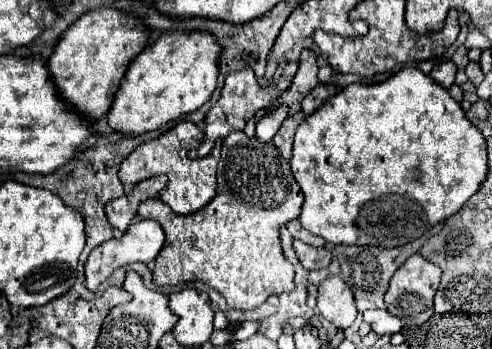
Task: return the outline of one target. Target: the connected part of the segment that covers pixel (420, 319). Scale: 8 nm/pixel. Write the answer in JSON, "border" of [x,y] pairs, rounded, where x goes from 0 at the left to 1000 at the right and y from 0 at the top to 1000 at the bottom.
{"border":[[[856,728],[835,734],[799,791],[791,808],[791,825],[783,837],[783,877],[787,894],[815,911],[823,934],[856,934],[864,928],[880,900],[880,848],[888,837],[896,797],[896,768],[880,751],[864,745]]]}

